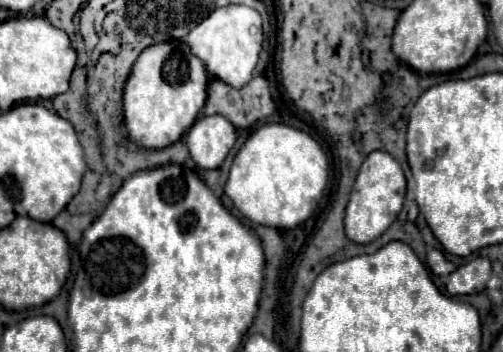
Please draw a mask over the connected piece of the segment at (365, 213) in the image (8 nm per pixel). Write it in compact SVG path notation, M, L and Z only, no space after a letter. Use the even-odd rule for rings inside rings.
M372 151L362 163L362 171L358 173L350 193L350 201L344 217L346 237L360 245L366 245L376 237L380 237L396 221L404 197L406 197L406 177L400 163L386 151Z

